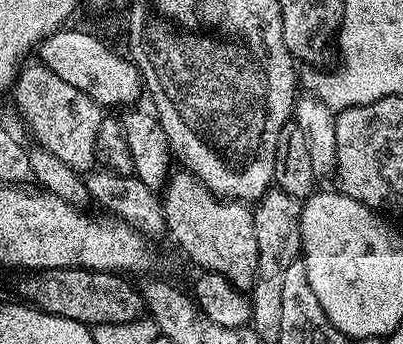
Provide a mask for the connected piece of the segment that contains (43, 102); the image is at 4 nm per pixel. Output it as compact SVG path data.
M26 65L17 75L17 110L33 133L33 142L42 146L51 156L63 160L74 172L88 172L98 161L97 133L103 117L102 107L92 102L79 88L71 88L67 80L59 80L47 67Z

